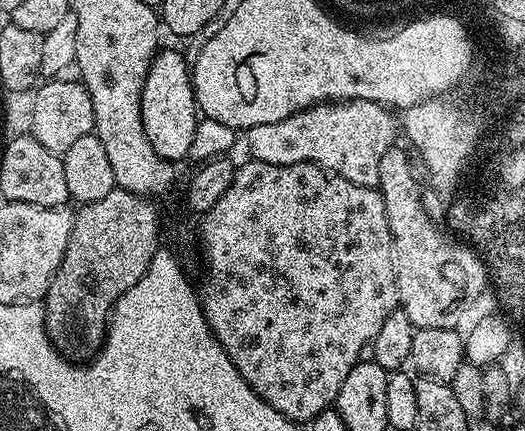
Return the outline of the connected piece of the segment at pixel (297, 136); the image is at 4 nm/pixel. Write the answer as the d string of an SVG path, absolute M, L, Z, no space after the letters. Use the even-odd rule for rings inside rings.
M336 101L311 105L277 123L246 130L247 149L256 161L270 165L313 163L361 187L376 188L381 158L396 144L397 121L384 106L372 101Z

